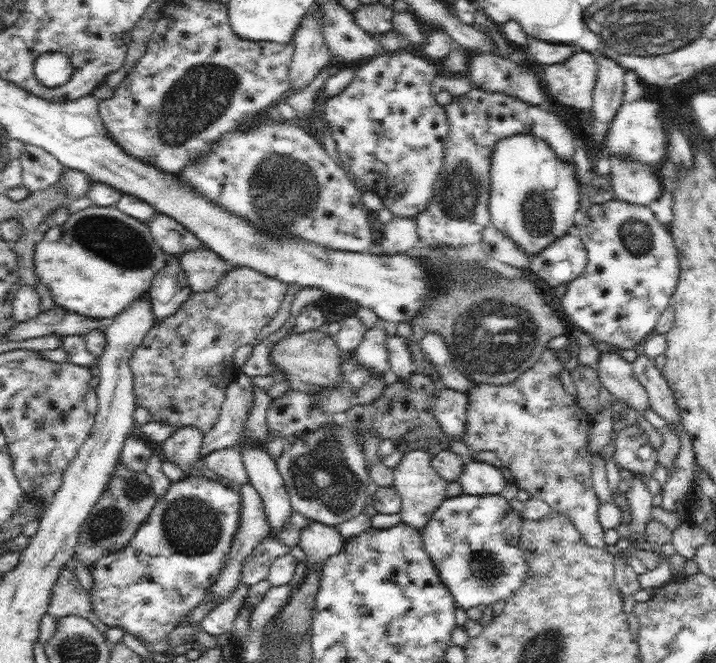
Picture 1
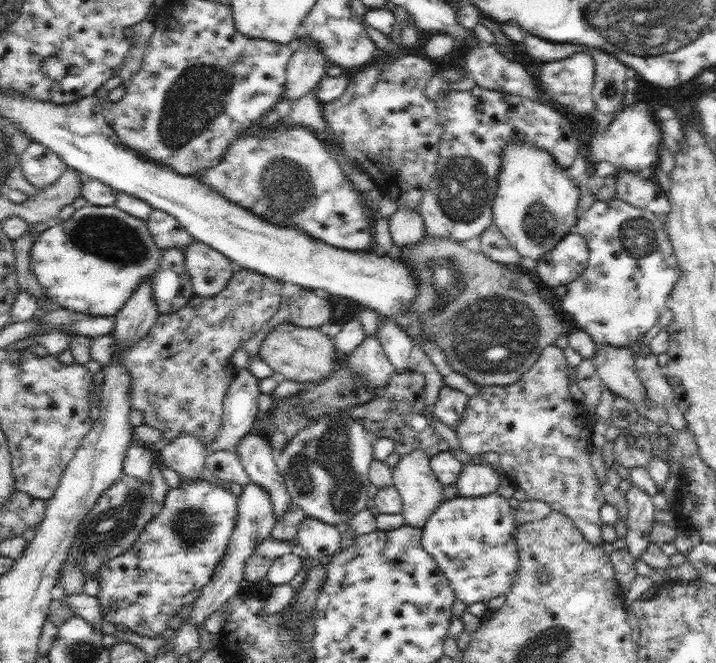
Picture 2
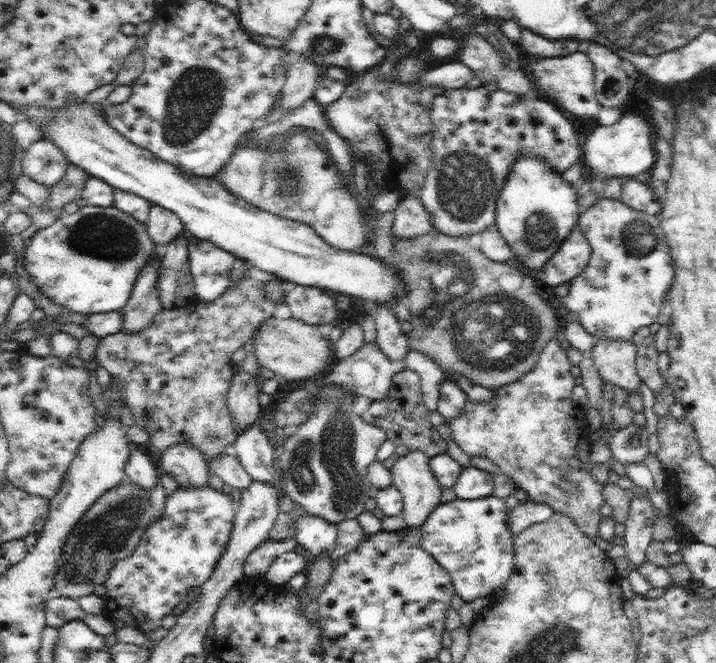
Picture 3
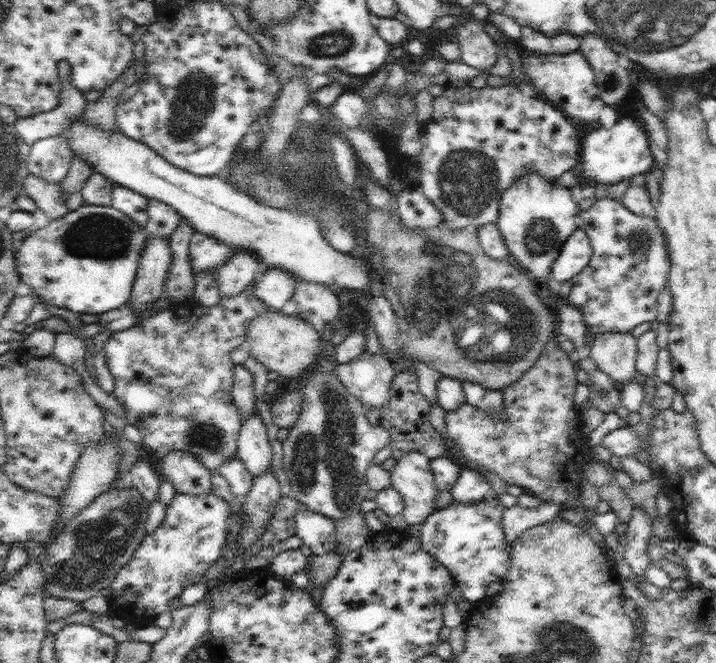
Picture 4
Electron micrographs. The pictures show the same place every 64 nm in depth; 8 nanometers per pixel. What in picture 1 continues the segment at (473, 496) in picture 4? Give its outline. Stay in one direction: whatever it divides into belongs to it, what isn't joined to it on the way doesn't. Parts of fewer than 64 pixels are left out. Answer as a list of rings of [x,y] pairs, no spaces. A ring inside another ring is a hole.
[[[473,460],[465,462],[465,468],[457,482],[461,484],[463,494],[471,494],[471,496],[499,494],[507,484],[499,468],[485,462],[473,462]]]

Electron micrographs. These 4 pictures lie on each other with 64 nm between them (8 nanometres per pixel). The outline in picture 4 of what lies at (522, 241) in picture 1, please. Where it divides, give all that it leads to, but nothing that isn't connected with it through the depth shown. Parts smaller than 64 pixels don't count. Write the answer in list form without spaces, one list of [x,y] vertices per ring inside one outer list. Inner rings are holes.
[[[525,174],[519,176],[513,186],[499,198],[499,214],[495,226],[499,228],[509,254],[537,280],[545,282],[551,278],[553,260],[557,260],[565,238],[569,238],[579,226],[577,216],[581,214],[581,210],[579,204],[573,204],[569,196],[571,190],[555,186],[555,180],[541,178],[539,174]]]

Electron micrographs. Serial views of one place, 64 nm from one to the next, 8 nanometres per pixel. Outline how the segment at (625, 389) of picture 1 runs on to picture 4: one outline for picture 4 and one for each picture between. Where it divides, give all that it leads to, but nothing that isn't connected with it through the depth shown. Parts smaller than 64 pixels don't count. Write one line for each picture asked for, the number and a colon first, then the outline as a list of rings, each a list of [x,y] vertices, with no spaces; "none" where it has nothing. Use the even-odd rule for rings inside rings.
2: [[[601,344],[601,348],[597,348],[595,352],[593,364],[605,388],[609,388],[615,396],[627,398],[639,410],[643,408],[647,390],[635,374],[635,358],[631,356],[629,346]]]
3: [[[595,340],[595,346],[589,352],[589,356],[593,358],[595,368],[599,370],[599,376],[603,378],[603,382],[615,384],[627,392],[639,392],[641,378],[637,376],[637,366],[635,366],[637,346],[633,346],[631,342],[633,340]]]
4: [[[629,332],[597,334],[587,356],[593,358],[597,370],[605,372],[613,382],[631,382],[637,372],[637,340]]]

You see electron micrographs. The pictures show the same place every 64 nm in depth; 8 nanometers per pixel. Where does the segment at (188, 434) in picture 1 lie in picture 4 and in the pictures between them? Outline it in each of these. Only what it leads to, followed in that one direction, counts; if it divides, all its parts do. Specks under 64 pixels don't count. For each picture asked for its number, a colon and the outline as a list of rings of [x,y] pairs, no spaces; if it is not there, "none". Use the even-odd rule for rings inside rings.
2: [[[181,432],[175,440],[167,442],[161,448],[159,456],[161,456],[161,462],[181,478],[179,482],[191,482],[201,478],[207,450],[197,436]]]
3: [[[175,444],[159,456],[159,466],[165,474],[171,476],[175,488],[195,490],[207,486],[209,460],[207,454],[195,448],[193,444]]]
4: [[[173,450],[161,460],[161,476],[173,484],[175,494],[205,496],[211,492],[211,470],[201,464],[191,452]]]

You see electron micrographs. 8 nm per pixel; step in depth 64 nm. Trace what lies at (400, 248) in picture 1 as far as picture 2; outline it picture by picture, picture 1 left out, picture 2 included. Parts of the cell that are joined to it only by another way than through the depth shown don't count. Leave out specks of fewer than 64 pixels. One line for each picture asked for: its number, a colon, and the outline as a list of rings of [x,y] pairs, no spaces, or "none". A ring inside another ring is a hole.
2: [[[397,208],[389,218],[389,236],[393,244],[393,252],[397,252],[399,246],[411,246],[423,240],[425,228],[421,222],[421,216],[407,208]]]

